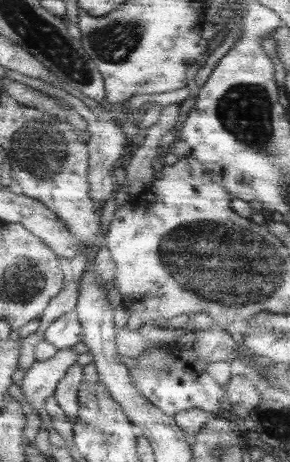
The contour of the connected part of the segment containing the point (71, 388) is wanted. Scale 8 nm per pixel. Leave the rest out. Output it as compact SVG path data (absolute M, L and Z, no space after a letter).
M76 363L67 369L65 376L57 383L53 397L73 424L79 417L80 386L83 384L82 367Z

